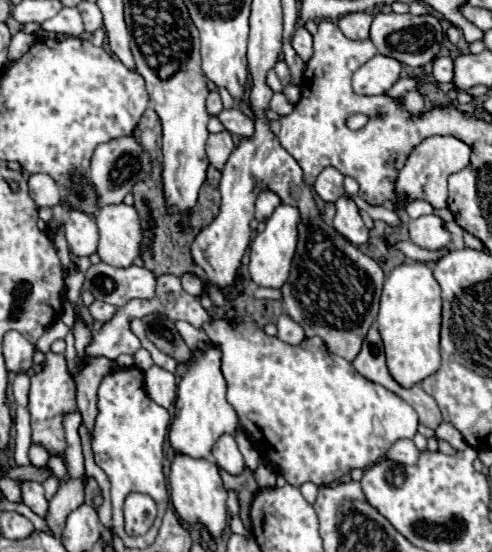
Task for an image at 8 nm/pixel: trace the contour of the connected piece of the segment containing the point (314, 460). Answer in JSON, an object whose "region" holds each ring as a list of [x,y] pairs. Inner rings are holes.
{"region":[[[212,319],[202,329],[222,351],[220,371],[226,379],[226,397],[238,415],[240,429],[254,441],[264,463],[274,467],[294,487],[306,481],[318,487],[330,485],[356,467],[366,469],[378,463],[398,439],[412,439],[418,433],[418,413],[402,397],[364,379],[350,361],[330,353],[320,337],[290,345],[266,335],[254,321],[230,323],[226,319]]]}

